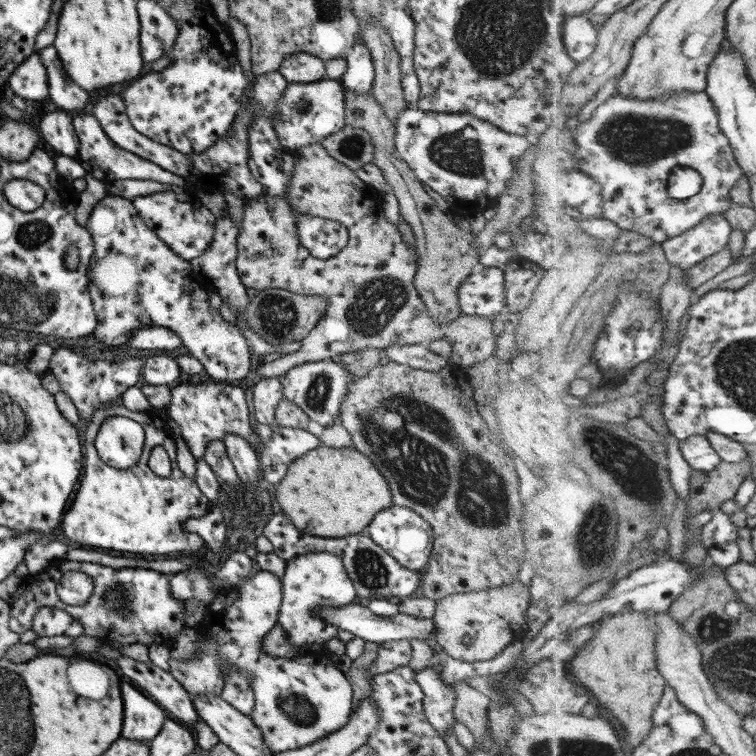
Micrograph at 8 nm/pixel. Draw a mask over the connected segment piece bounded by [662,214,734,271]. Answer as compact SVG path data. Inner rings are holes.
M713 214L691 230L662 243L665 254L675 269L687 271L715 252L723 250L733 232L723 214Z

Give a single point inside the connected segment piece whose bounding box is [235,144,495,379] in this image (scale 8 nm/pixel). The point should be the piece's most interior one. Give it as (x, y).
(368, 285)

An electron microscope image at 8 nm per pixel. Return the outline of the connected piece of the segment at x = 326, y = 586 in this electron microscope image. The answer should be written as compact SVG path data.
M329 552L305 553L297 557L287 560L285 563L285 571L281 578L281 600L278 610L276 622L282 626L283 631L288 636L289 641L297 646L316 643L323 645L337 635L338 629L336 626L325 623L321 617L317 617L313 610L315 608L339 608L339 606L347 606L358 601L355 594L354 586L349 581L340 559Z

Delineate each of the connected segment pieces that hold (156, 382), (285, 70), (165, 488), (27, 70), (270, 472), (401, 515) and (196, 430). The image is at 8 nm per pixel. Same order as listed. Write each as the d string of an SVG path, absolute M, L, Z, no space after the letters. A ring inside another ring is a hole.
M166 354L154 355L143 361L140 376L140 383L151 386L166 386L182 378L177 362Z
M297 52L285 56L276 71L287 83L305 83L321 80L325 68L320 58Z
M117 400L113 404L103 404L95 409L87 422L83 438L81 478L77 482L73 500L69 502L67 510L60 518L61 523L58 524L67 540L91 548L163 556L171 552L191 553L205 547L204 541L197 534L184 532L184 523L188 518L204 516L213 505L197 489L194 481L185 477L177 468L172 430L165 418L149 411L133 412L124 409ZM111 415L127 417L142 426L143 454L135 462L135 466L127 470L117 470L115 467L104 465L95 452L94 438L100 423ZM157 446L165 449L170 460L170 474L166 479L160 479L146 465L149 451Z
M35 53L15 68L8 79L8 85L14 96L25 99L30 105L48 96L45 68Z
M270 426L271 439L261 445L259 451L259 468L263 480L275 484L285 474L289 462L297 456L319 446L319 438L300 428Z
M394 505L385 510L379 510L379 514L375 514L375 518L371 518L371 522L367 524L367 534L376 546L385 550L406 570L420 572L426 567L433 541L432 531L429 524L415 512Z
M209 380L197 386L177 385L171 389L171 402L167 408L167 417L177 423L179 434L196 459L203 459L206 446L215 441L222 443L223 436L227 434L245 438L253 451L259 444L259 437L249 424L249 412L243 390L237 384L225 382L213 384L213 380Z

